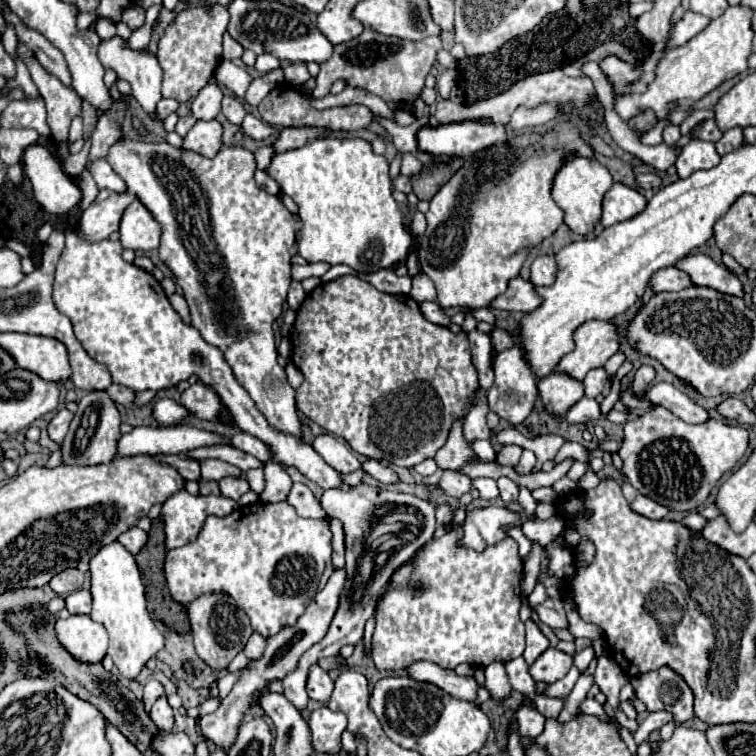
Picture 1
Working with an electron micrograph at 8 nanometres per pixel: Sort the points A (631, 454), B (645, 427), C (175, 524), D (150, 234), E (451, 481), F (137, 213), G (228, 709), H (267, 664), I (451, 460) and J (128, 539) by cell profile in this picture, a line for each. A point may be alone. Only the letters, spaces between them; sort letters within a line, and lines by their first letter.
A B
C
D F
E
G H
I
J

